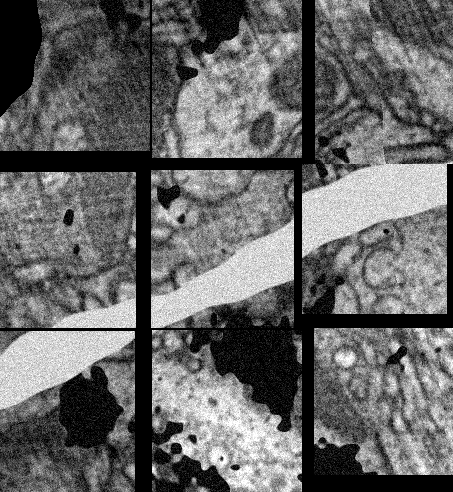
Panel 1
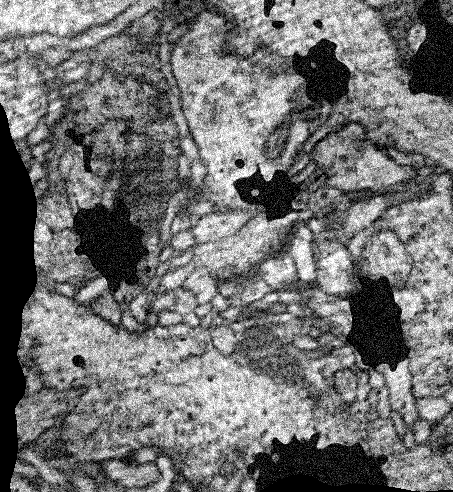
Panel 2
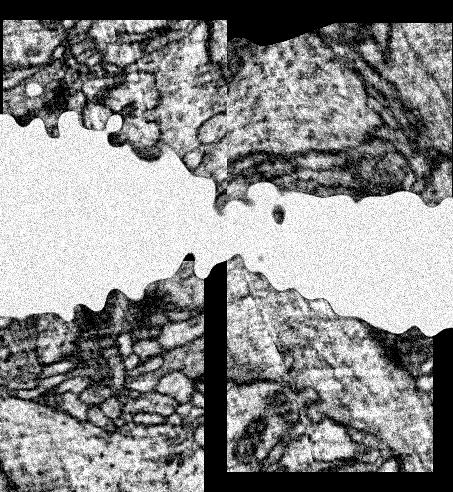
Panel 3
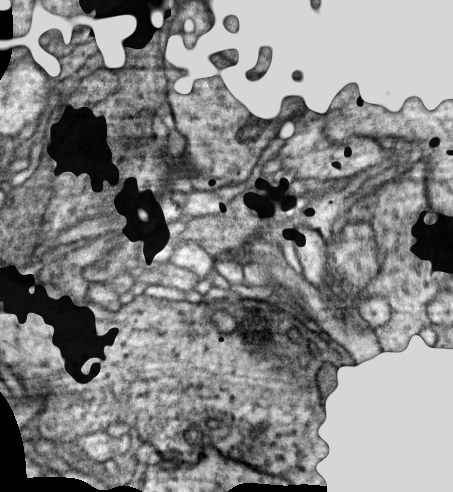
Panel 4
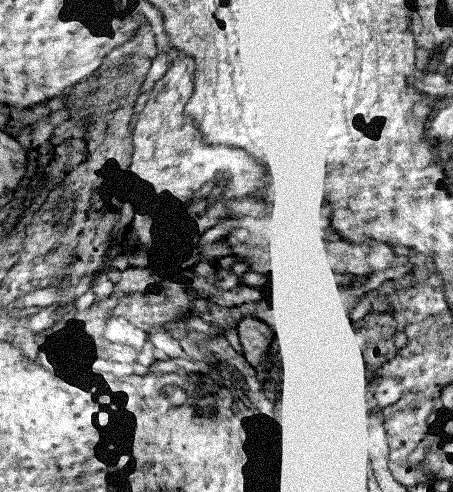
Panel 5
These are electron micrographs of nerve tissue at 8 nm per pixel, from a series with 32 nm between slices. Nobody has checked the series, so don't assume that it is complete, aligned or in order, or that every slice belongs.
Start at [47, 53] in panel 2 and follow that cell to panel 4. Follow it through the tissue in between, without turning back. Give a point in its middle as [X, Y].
[57, 47]

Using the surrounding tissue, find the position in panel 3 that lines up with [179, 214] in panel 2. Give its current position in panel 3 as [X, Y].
[136, 326]

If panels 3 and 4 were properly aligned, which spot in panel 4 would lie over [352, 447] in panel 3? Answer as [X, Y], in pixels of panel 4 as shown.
[381, 153]

